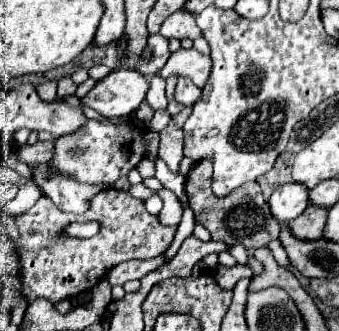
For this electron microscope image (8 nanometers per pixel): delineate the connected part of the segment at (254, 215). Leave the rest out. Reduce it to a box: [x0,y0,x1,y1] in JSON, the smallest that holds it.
[185,159,281,249]

